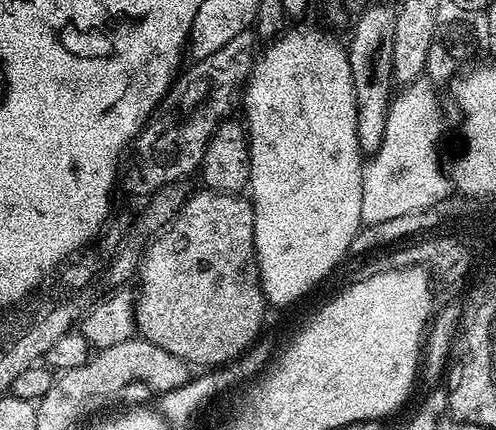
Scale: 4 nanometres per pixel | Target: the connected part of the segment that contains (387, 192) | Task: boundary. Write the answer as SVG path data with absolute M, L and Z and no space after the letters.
M425 74L417 77L410 84L391 97L386 118L385 137L378 150L367 157L362 174L362 214L364 224L387 222L390 218L398 218L401 214L414 214L414 210L426 210L426 206L434 206L438 202L449 199L450 176L440 165L440 139L444 136L444 112L436 101L437 85Z

